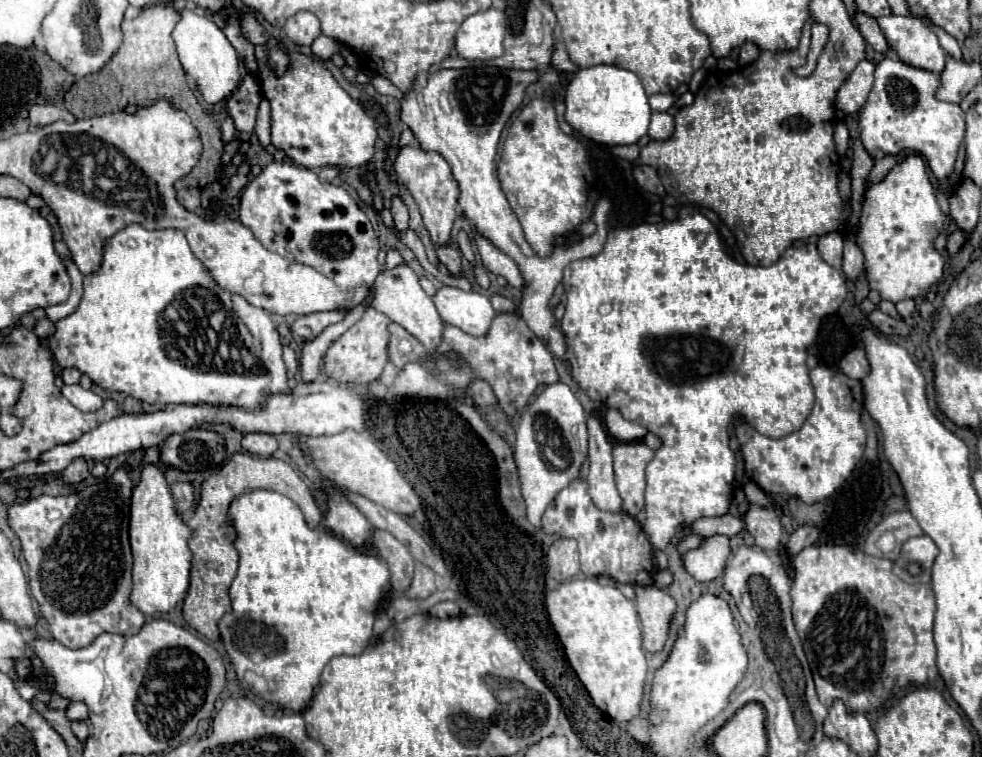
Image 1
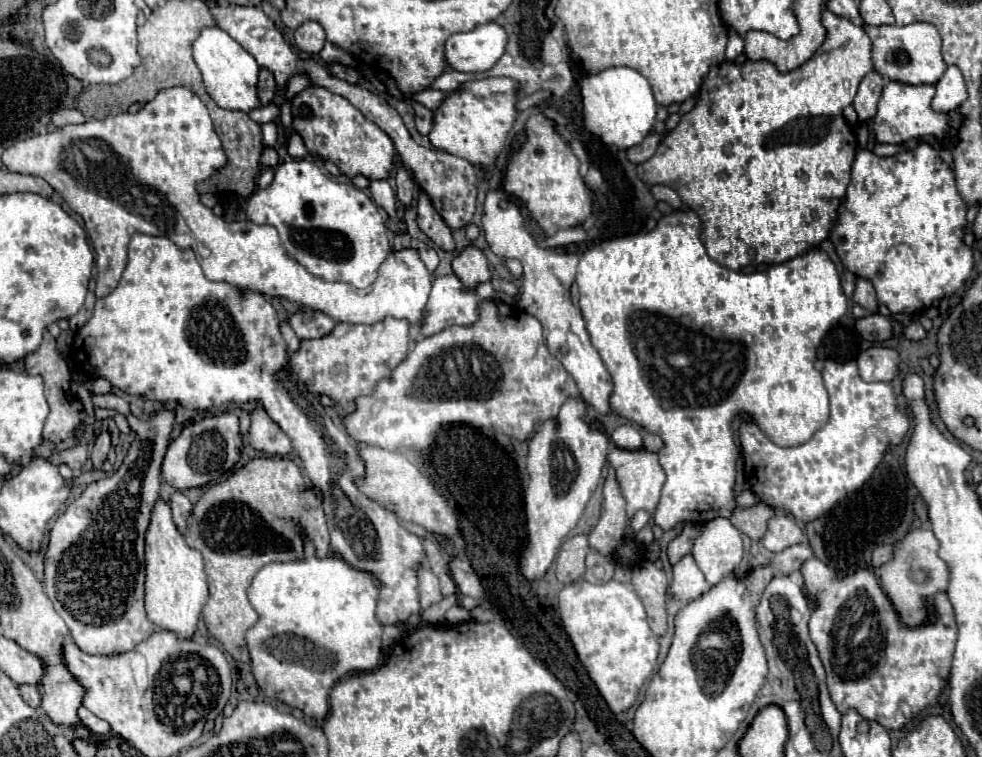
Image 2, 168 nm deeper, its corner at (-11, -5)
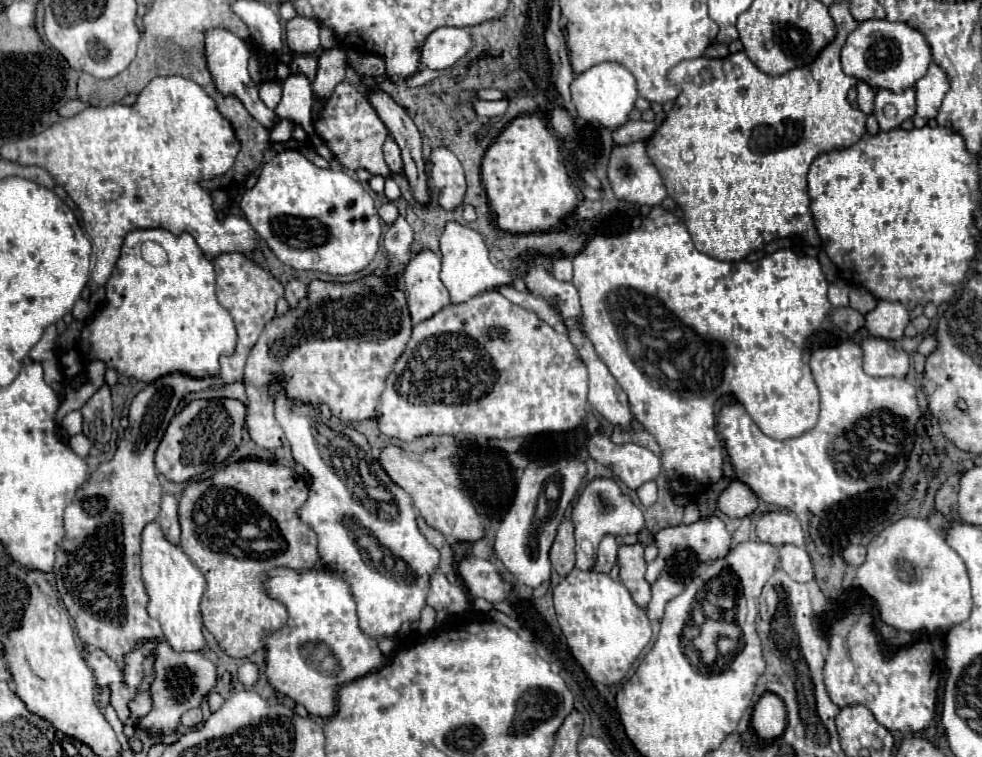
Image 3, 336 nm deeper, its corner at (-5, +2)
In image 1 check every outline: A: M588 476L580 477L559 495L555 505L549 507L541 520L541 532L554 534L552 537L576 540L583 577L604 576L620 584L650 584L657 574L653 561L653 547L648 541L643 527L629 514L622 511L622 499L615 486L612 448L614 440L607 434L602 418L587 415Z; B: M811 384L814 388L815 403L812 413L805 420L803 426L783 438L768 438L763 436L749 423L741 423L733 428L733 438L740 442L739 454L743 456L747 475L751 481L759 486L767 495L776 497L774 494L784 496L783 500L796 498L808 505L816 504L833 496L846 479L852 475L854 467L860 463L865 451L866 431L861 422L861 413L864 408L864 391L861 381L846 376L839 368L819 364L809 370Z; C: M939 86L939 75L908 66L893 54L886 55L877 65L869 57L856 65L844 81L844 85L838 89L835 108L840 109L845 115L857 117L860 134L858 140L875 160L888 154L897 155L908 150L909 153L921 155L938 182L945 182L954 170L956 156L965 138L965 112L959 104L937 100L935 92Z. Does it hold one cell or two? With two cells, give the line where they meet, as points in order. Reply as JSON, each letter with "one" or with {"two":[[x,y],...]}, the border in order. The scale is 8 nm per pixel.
{"A":{"two":[[585,477],[587,493],[591,501],[600,510],[621,511]]},"B":"one","C":{"two":[[875,65],[871,89],[863,105],[858,110],[857,116]]}}

